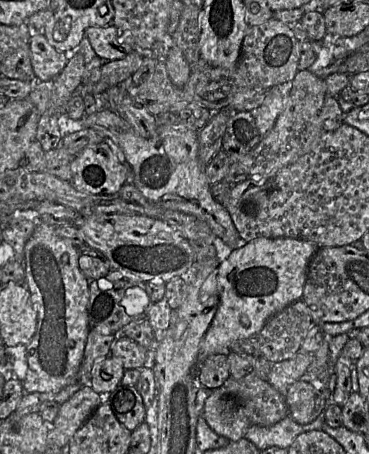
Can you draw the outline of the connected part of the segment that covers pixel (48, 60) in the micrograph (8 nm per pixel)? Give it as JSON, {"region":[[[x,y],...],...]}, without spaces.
{"region":[[[33,32],[28,48],[33,72],[38,80],[52,80],[68,62],[67,55],[52,46],[43,33]]]}

